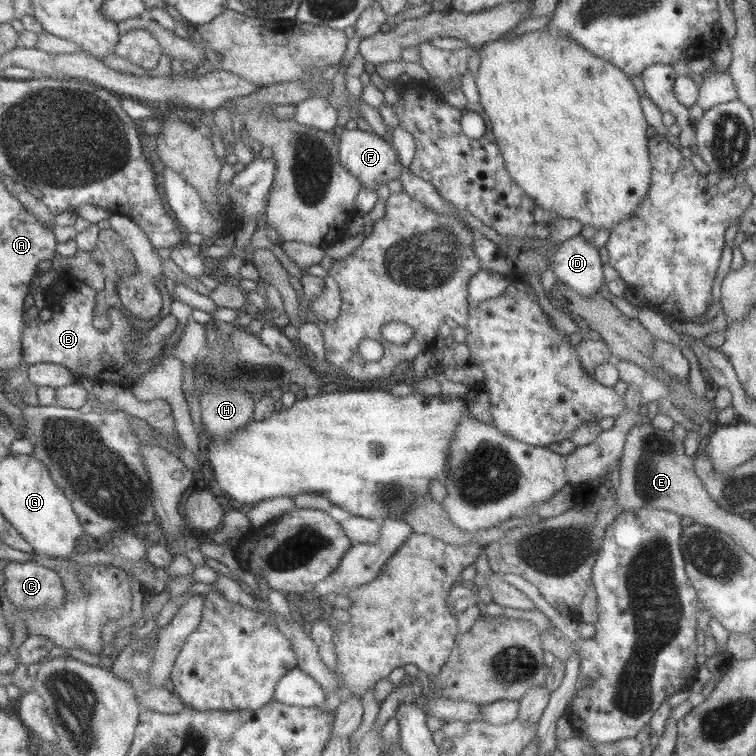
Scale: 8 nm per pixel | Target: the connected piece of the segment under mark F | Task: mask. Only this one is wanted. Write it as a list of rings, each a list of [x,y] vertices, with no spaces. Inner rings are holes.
[[[345,129],[339,139],[341,163],[354,176],[360,179],[363,190],[373,190],[379,187],[379,184],[386,184],[389,180],[397,180],[402,172],[402,165],[397,160],[397,154],[391,144],[387,144],[385,137],[365,130],[347,130]]]

